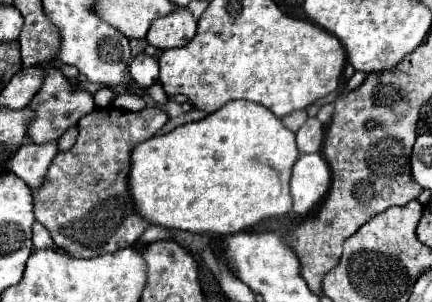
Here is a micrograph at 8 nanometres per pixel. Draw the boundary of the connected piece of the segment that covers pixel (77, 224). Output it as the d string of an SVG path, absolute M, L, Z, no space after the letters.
M160 107L142 111L94 109L78 123L78 139L70 151L60 151L46 173L42 187L34 189L34 215L52 235L54 245L70 257L98 257L136 243L150 223L138 215L128 189L132 149L154 137L168 121Z

